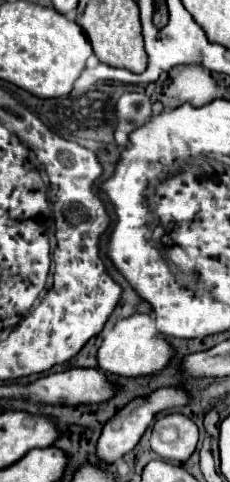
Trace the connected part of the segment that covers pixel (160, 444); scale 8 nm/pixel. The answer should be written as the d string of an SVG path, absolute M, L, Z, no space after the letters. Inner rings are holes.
M178 412L168 414L168 416L160 418L152 428L150 446L164 460L184 462L192 456L192 452L196 450L196 444L198 444L198 428L184 414L178 414ZM168 426L176 430L176 440L172 440L172 442L164 442L164 438L160 436L162 430L168 428Z

